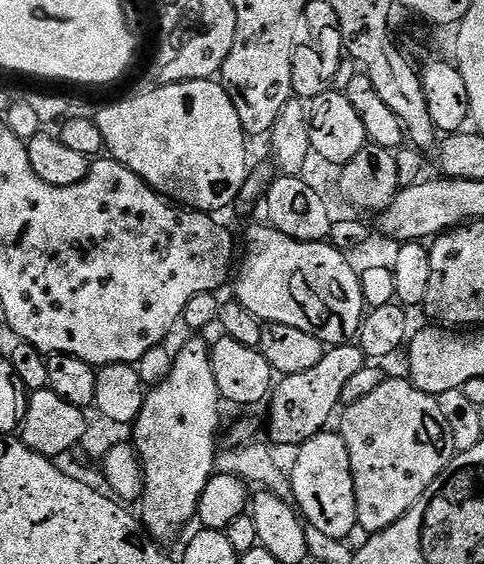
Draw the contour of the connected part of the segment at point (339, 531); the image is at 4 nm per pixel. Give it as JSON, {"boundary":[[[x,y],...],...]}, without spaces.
{"boundary":[[[325,431],[314,435],[306,444],[299,446],[295,450],[296,462],[290,466],[290,476],[293,483],[295,508],[301,518],[309,526],[317,528],[331,538],[343,541],[350,538],[352,532],[357,532],[358,522],[356,520],[356,484],[352,474],[352,464],[350,463],[350,451],[346,443],[341,439],[339,432]]]}

